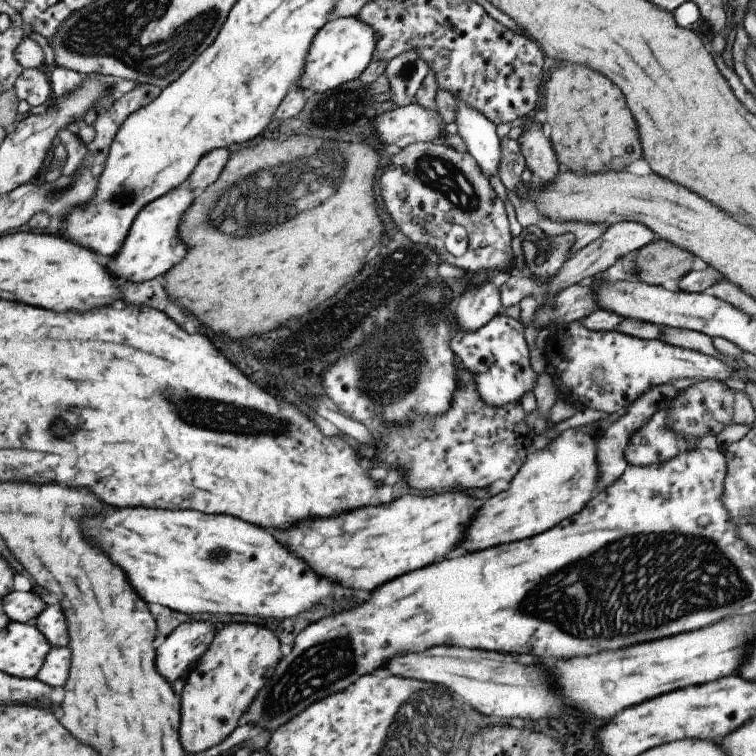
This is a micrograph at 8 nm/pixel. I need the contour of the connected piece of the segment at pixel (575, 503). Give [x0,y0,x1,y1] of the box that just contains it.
[460,426,600,552]

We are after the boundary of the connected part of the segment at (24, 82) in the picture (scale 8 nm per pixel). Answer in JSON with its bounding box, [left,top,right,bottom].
[14,68,51,110]

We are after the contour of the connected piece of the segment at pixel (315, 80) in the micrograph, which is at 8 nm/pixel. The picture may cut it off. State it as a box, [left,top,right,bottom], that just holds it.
[296,16,376,95]

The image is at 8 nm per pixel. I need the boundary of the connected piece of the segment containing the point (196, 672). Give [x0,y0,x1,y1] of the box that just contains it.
[179,622,282,754]

